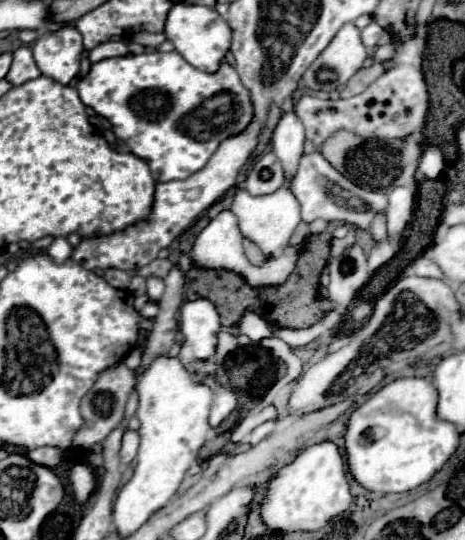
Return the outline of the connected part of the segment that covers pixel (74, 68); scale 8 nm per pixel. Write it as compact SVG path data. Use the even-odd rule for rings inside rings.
M77 29L43 33L31 49L37 67L45 77L51 77L61 85L69 85L79 75L83 43Z

